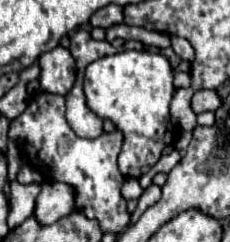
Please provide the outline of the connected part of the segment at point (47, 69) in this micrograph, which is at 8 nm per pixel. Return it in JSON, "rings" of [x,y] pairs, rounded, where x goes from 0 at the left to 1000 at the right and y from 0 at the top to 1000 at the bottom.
{"rings":[[[274,190],[170,231],[178,264],[178,364],[222,388],[283,397],[326,347],[326,248],[309,215]]]}

